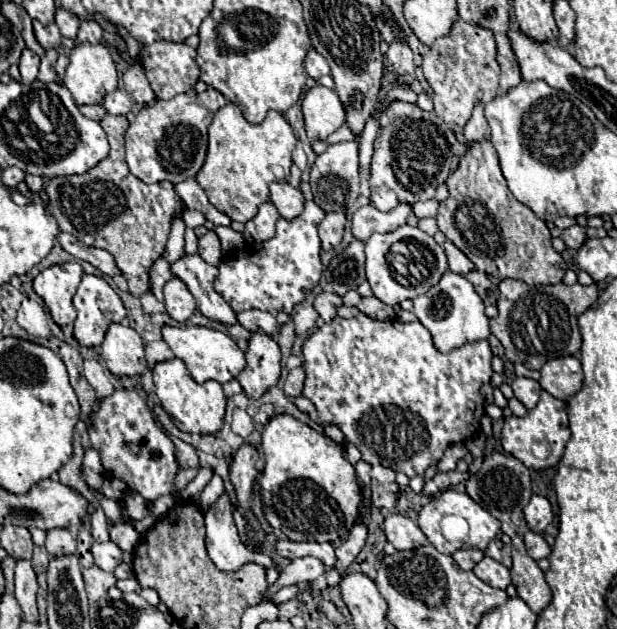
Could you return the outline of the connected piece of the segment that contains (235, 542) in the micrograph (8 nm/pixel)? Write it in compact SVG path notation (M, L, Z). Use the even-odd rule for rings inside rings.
M223 493L207 511L205 511L205 527L207 527L207 553L217 569L235 571L247 561L255 561L265 569L273 569L275 563L265 553L249 551L239 535L233 521L233 505L227 493Z

